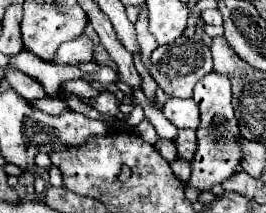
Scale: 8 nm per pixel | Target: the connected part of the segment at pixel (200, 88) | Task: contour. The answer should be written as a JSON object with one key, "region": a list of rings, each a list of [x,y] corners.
{"region":[[[211,71],[195,85],[193,99],[199,105],[201,123],[197,127],[197,151],[191,161],[191,177],[187,185],[199,191],[211,191],[213,185],[219,185],[229,177],[233,177],[243,159],[243,149],[239,139],[241,133],[235,119],[233,103],[231,103],[231,83],[225,75]]]}

